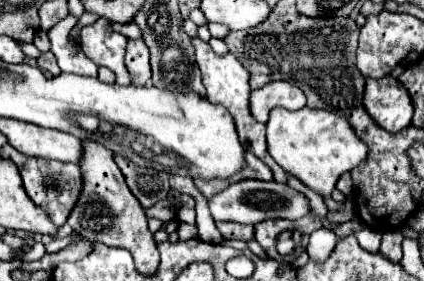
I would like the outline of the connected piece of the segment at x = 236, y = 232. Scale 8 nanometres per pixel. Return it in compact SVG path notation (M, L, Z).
M216 222L220 234L224 238L232 238L232 240L244 240L250 242L254 240L254 226L246 226L246 224L236 224L236 222Z

